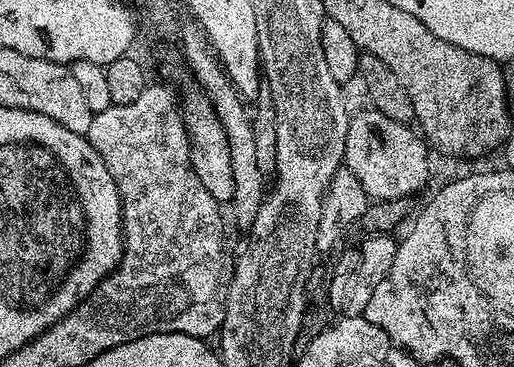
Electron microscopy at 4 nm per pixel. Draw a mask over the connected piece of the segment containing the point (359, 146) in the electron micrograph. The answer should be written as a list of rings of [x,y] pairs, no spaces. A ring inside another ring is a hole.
[[[373,109],[365,110],[355,114],[348,125],[345,166],[356,173],[371,200],[414,197],[430,179],[431,148],[410,123],[392,121],[392,117]]]

